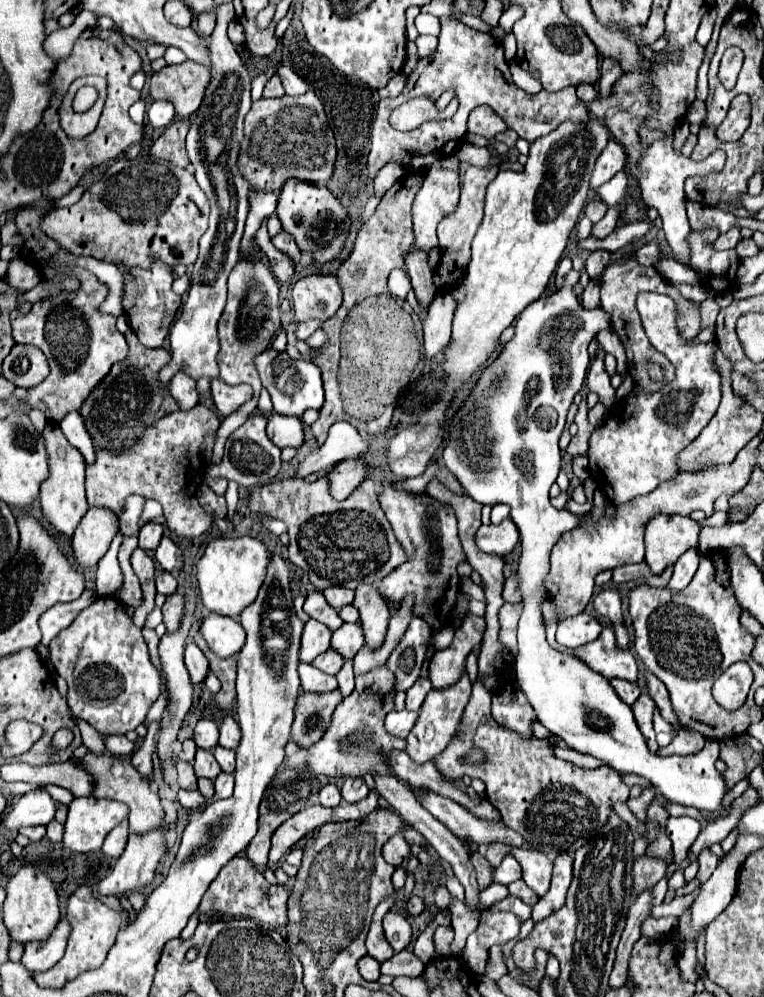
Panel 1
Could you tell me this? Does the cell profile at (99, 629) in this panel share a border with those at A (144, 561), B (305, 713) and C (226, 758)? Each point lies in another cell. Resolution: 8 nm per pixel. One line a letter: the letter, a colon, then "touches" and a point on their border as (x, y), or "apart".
A: touches (134, 623)
B: apart
C: apart

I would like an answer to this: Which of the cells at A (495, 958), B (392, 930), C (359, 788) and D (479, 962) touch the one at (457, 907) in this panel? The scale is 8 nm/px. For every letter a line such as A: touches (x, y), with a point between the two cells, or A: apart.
A: apart
B: apart
C: apart
D: touches (471, 932)

